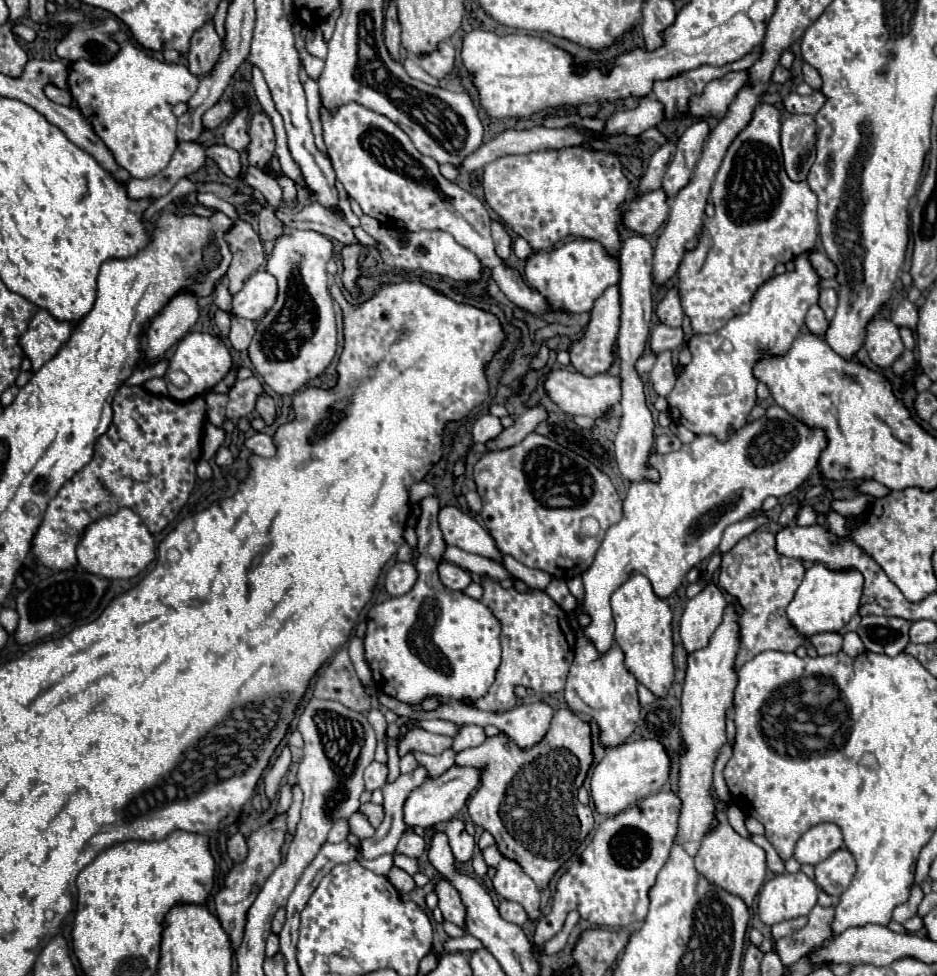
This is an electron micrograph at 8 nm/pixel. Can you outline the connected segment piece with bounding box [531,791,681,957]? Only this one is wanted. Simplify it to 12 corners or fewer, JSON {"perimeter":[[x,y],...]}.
{"perimeter":[[661,791],[605,819],[561,875],[539,947],[569,911],[599,927],[645,919],[677,835]]}

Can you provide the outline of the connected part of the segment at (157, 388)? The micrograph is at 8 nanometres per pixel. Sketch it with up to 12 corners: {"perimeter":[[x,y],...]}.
{"perimeter":[[149,379],[143,387],[155,395],[167,395],[165,379]]}

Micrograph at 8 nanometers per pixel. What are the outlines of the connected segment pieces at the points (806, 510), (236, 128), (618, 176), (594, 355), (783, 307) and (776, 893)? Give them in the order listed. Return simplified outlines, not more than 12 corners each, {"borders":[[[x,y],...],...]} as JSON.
{"borders":[[[803,505],[797,515],[797,525],[813,525],[817,511]],[[249,107],[235,111],[223,141],[235,151],[249,145]],[[569,147],[483,167],[489,207],[533,249],[619,243],[629,181]],[[609,287],[571,347],[571,365],[607,373],[619,333],[619,289]],[[809,253],[749,313],[695,335],[667,395],[695,435],[727,439],[757,403],[761,347],[785,353],[821,277]],[[783,873],[759,893],[765,925],[809,915],[817,885]]]}

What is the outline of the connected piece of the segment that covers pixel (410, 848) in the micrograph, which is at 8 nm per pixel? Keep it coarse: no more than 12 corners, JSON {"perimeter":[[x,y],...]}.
{"perimeter":[[403,833],[397,853],[421,857],[427,849],[425,839]]}

